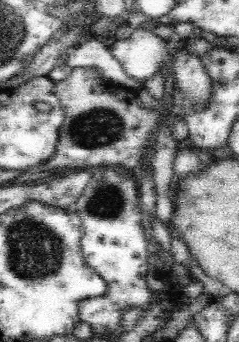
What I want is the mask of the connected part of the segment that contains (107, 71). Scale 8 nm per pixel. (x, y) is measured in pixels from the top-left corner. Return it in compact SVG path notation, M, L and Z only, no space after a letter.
M96 39L81 45L73 55L66 57L65 66L68 68L98 68L104 78L126 89L141 89L141 84L125 76L118 61L109 54L109 48Z

